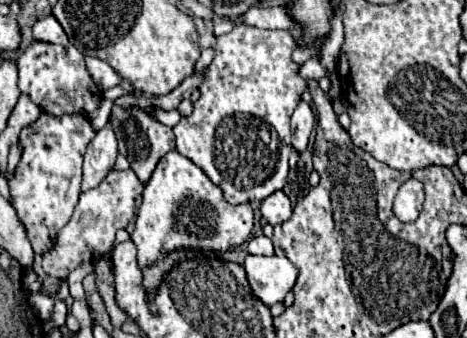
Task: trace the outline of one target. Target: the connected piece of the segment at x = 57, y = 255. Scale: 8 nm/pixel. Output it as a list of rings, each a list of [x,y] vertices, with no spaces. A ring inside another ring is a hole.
[[[112,169],[98,187],[86,193],[80,193],[80,201],[76,205],[72,219],[66,223],[64,231],[60,231],[60,235],[56,237],[52,251],[42,257],[44,273],[48,277],[66,279],[68,273],[80,267],[82,263],[102,259],[108,251],[112,251],[116,241],[116,231],[124,229],[134,217],[136,197],[142,193],[142,189],[144,189],[144,183],[134,175],[132,169],[126,169],[126,171]]]

